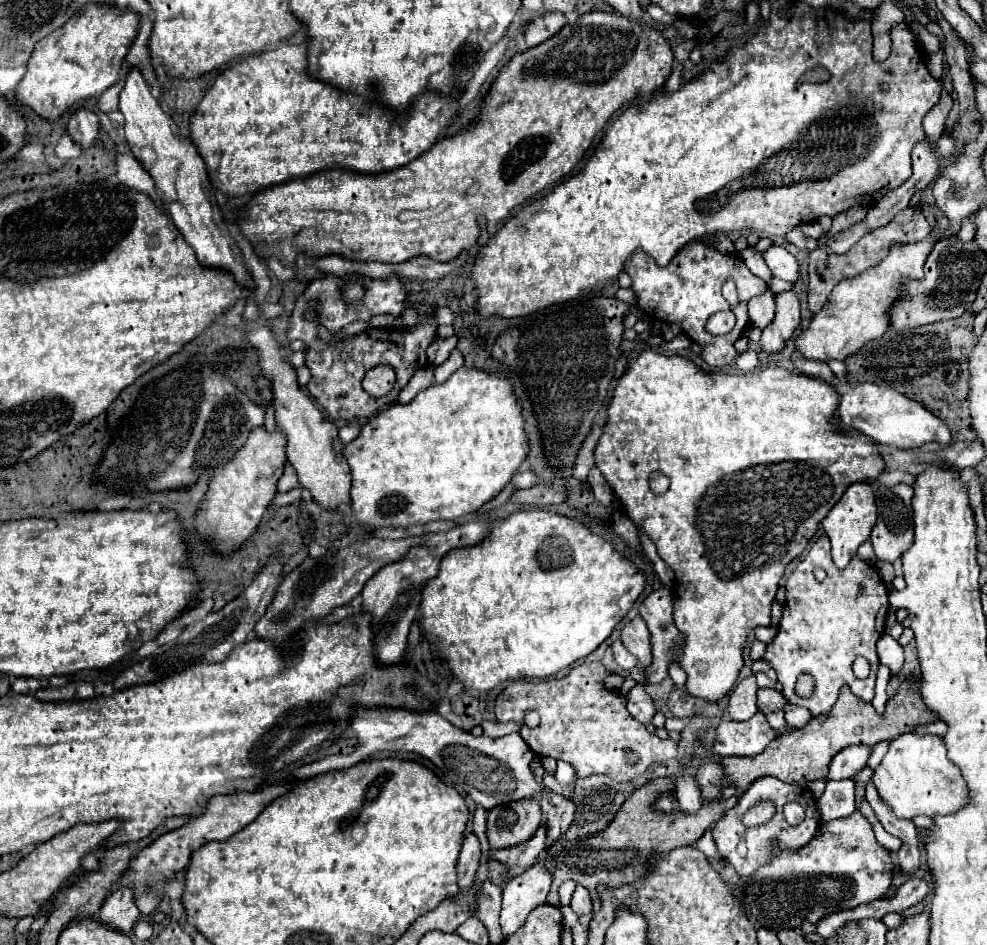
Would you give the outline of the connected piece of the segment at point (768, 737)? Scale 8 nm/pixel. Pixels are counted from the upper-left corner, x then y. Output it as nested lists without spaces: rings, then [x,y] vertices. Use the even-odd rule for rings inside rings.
[[[760,711],[750,718],[750,721],[742,723],[722,720],[716,729],[712,753],[716,753],[718,757],[758,755],[774,737],[774,729],[768,725],[765,714]]]

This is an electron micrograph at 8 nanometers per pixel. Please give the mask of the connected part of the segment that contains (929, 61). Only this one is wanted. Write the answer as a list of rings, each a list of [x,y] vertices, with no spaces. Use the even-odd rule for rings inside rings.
[[[943,46],[935,53],[931,53],[925,58],[925,63],[928,71],[935,79],[940,79],[943,74]]]

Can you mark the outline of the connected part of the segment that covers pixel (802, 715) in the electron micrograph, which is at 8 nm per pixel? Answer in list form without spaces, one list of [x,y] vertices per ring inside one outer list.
[[[788,703],[788,705],[784,707],[784,719],[786,719],[786,725],[788,725],[788,727],[804,727],[804,725],[812,719],[812,715],[810,715],[808,709]]]

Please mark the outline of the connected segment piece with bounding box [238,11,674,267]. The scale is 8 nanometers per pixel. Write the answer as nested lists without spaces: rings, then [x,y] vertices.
[[[604,11],[588,13],[588,15],[580,17],[574,23],[568,23],[558,35],[554,35],[548,41],[544,41],[542,45],[532,47],[532,49],[512,57],[512,61],[504,67],[504,71],[500,73],[500,77],[492,85],[490,95],[486,97],[486,103],[482,107],[480,121],[474,127],[470,127],[470,129],[466,129],[466,131],[462,131],[462,133],[458,133],[454,137],[440,139],[430,151],[426,151],[424,155],[420,155],[418,159],[414,159],[412,163],[408,163],[402,169],[392,169],[390,173],[370,175],[370,173],[350,173],[348,169],[330,169],[330,171],[314,173],[314,175],[304,177],[304,179],[294,179],[294,181],[288,181],[288,183],[282,183],[282,185],[268,187],[264,191],[260,191],[244,207],[244,219],[238,223],[238,227],[254,243],[254,249],[260,255],[260,259],[268,261],[270,255],[276,255],[284,267],[294,267],[296,251],[304,251],[308,257],[336,253],[336,255],[342,255],[342,257],[348,257],[348,259],[386,261],[386,263],[404,263],[404,261],[408,261],[408,259],[412,259],[416,255],[426,255],[426,257],[430,257],[434,261],[442,261],[442,263],[452,261],[462,251],[470,251],[470,249],[474,249],[478,245],[478,239],[480,239],[478,219],[480,217],[486,219],[488,235],[494,235],[496,229],[498,229],[498,223],[502,223],[514,207],[522,205],[526,199],[534,197],[536,193],[542,193],[548,185],[552,185],[552,183],[560,181],[562,177],[566,177],[574,169],[574,165],[584,157],[584,153],[592,145],[594,135],[606,125],[606,121],[614,115],[616,109],[620,109],[626,101],[636,99],[636,97],[646,95],[646,93],[652,93],[654,89],[658,89],[658,87],[662,87],[666,83],[666,79],[670,75],[670,69],[672,69],[672,59],[674,57],[672,57],[670,43],[662,37],[662,33],[658,33],[646,21],[630,21],[630,19],[622,17],[622,15],[612,15],[612,13],[604,13]]]

